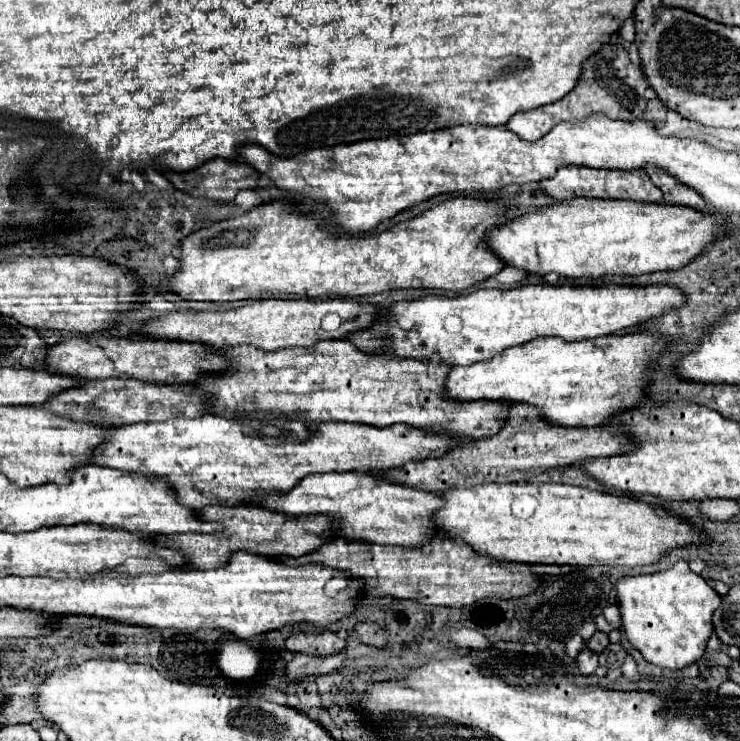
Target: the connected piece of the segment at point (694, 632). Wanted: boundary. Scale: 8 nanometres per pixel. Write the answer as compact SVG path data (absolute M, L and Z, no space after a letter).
M679 560L673 568L657 574L621 578L617 592L623 630L647 662L681 670L703 658L707 640L713 634L713 612L721 604L721 596L699 574L691 572L687 562Z

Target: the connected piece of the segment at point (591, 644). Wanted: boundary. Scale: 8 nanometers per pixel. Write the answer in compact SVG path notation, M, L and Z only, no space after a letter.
M595 632L593 638L587 642L587 648L589 648L589 650L595 650L597 654L601 654L601 652L607 648L607 644L609 644L607 634L603 634L603 632Z

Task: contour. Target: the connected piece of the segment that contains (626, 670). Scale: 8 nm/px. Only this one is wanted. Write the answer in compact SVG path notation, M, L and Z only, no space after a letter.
M627 654L627 658L625 658L625 664L621 666L621 674L623 674L625 680L639 680L637 664L635 664L635 660L633 660L629 654Z

